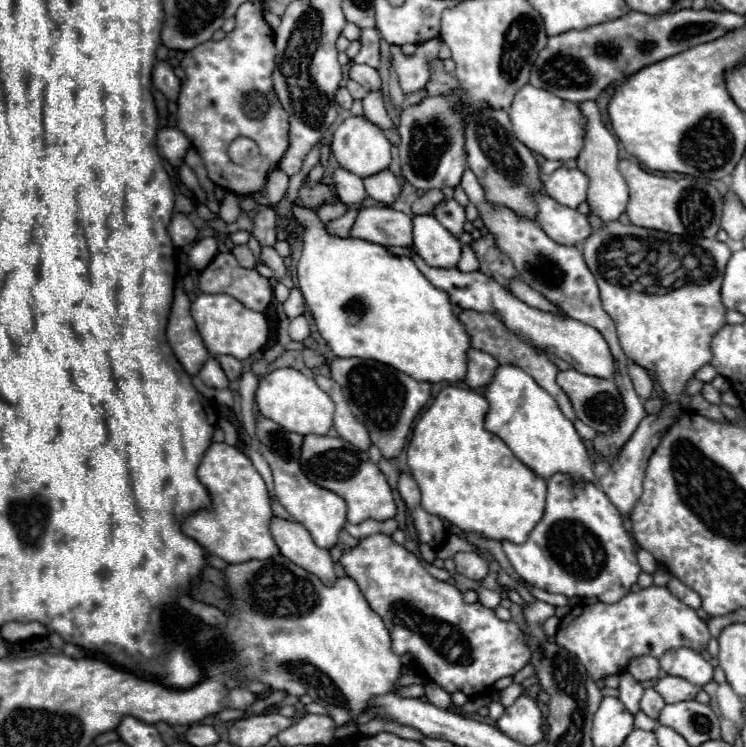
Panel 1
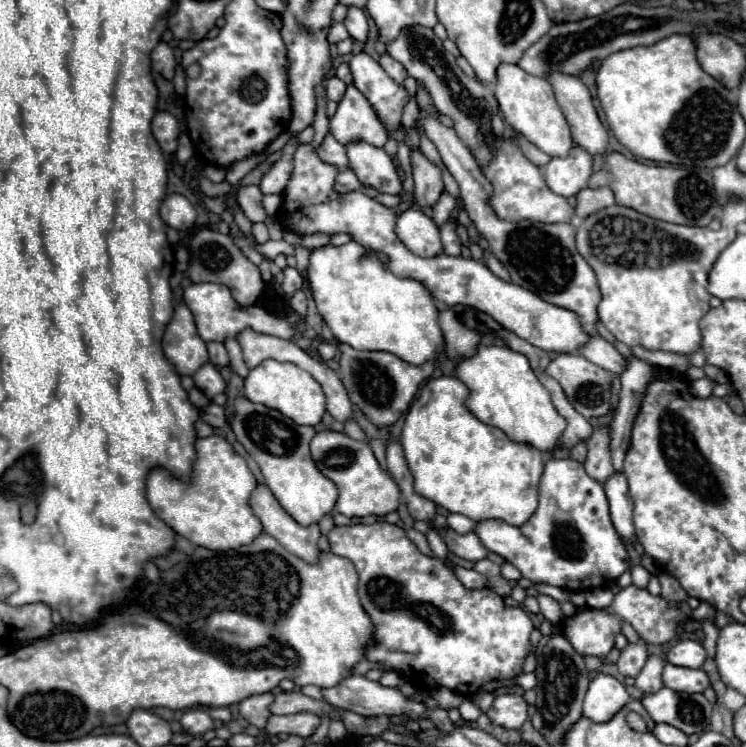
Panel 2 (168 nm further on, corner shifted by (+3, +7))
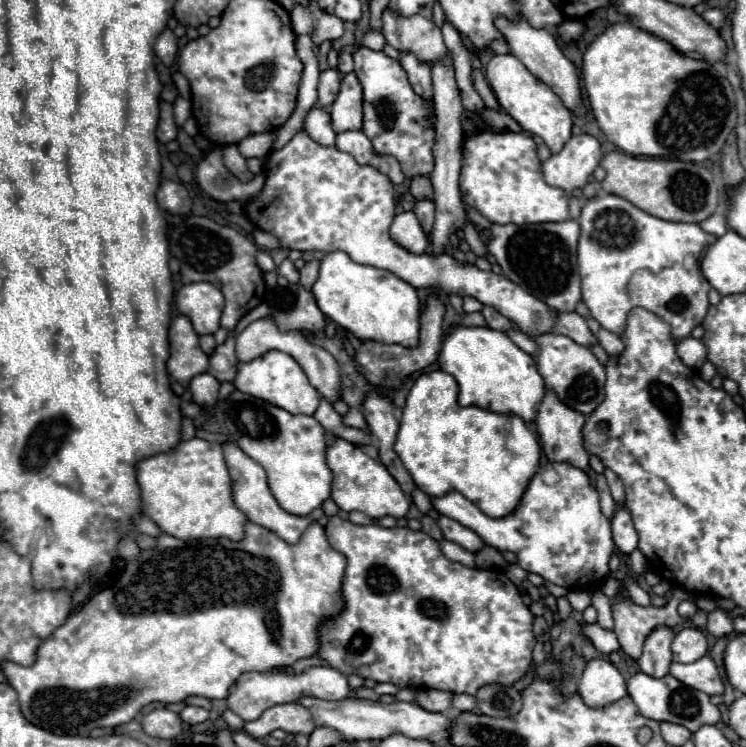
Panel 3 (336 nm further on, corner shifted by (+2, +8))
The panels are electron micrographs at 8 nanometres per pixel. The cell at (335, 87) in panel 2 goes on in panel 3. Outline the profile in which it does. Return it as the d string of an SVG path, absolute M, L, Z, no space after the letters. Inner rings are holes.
M325 70L321 72L321 78L319 78L319 104L321 106L329 106L333 104L333 100L337 98L337 88L341 84L341 74L337 70Z

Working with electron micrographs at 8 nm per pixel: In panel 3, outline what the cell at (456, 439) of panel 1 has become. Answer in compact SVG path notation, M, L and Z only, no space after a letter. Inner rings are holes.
M443 370L423 372L405 402L401 428L395 442L395 452L403 460L405 468L413 476L413 482L429 496L443 496L449 490L459 490L467 500L477 504L481 512L491 518L501 518L513 512L517 500L521 500L521 492L525 492L533 472L539 466L541 446L537 438L529 432L525 422L519 416L497 414L479 406L461 408L457 404L457 382Z

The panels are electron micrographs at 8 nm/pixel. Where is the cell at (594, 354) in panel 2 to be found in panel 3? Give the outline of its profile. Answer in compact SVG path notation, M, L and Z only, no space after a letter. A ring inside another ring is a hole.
M555 312L555 314L557 314L557 322L555 322L553 330L557 334L569 336L571 340L575 340L577 344L583 344L583 346L591 346L597 342L595 334L591 334L585 320L577 312Z

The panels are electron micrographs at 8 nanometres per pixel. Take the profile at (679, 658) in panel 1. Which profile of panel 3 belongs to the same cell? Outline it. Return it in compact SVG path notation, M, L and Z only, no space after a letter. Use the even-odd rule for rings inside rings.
M683 628L671 644L675 662L699 660L701 656L707 654L707 648L709 648L707 636L699 628Z

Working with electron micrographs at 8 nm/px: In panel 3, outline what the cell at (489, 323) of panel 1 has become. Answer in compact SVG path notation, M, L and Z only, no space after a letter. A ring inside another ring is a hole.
M547 392L545 398L541 400L539 408L537 408L535 424L537 424L537 434L539 434L539 440L541 440L543 452L549 458L549 462L567 462L567 464L587 472L589 456L583 448L581 430L585 426L585 416L581 416L581 412L573 412L571 408L565 408L565 404L561 404L557 400L557 396L553 396L553 392Z

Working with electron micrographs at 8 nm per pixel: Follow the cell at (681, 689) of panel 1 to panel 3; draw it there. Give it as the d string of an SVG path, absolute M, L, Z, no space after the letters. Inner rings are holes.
M707 654L691 664L673 662L671 674L677 676L677 680L681 680L683 684L689 684L689 688L697 688L709 696L723 694L723 680L719 676L715 662Z

